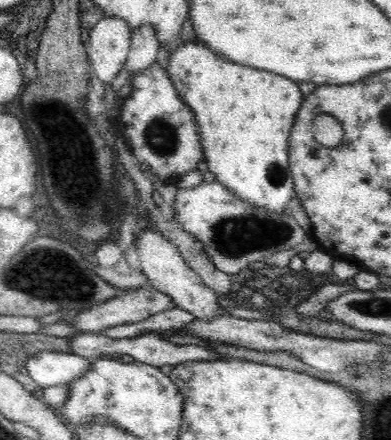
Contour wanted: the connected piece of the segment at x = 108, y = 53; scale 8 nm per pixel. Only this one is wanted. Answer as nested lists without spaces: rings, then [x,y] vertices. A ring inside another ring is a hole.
[[[103,16],[91,28],[86,53],[94,74],[105,85],[112,85],[115,76],[126,66],[131,32],[124,20],[114,16]]]

